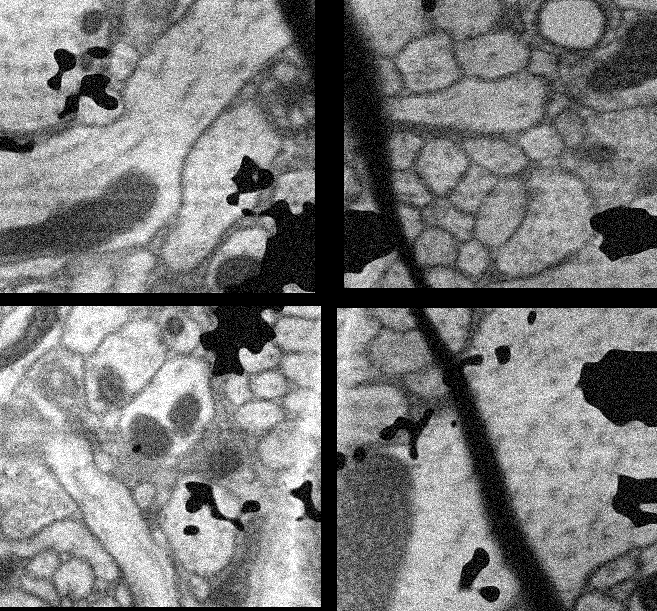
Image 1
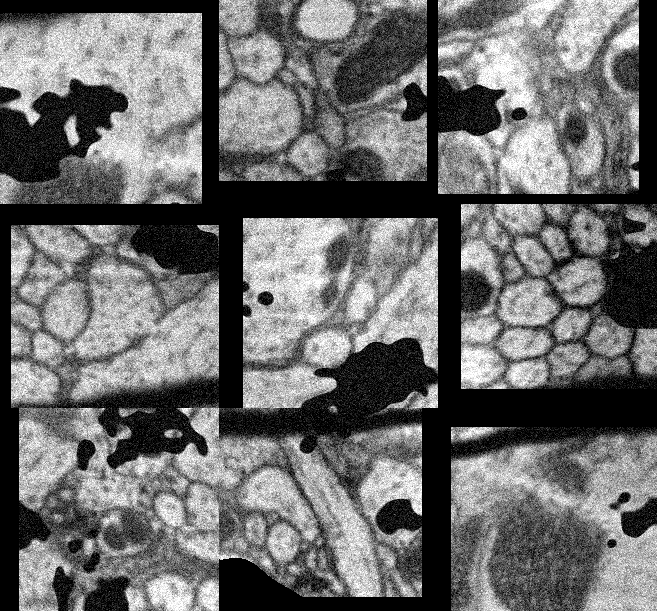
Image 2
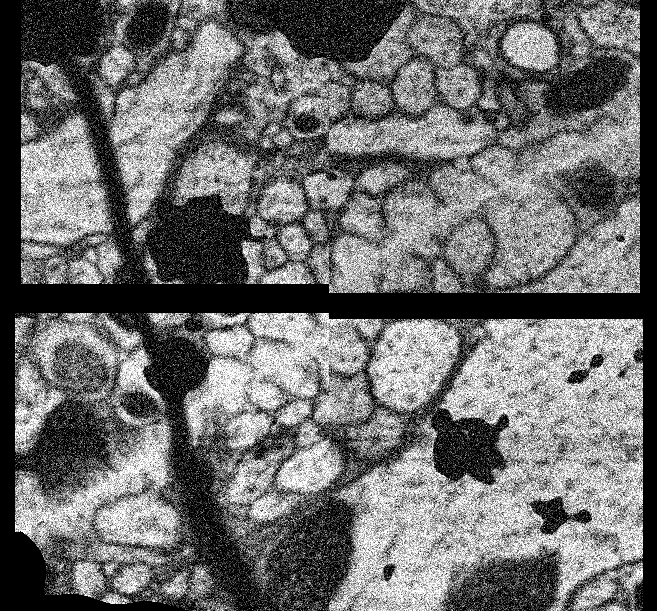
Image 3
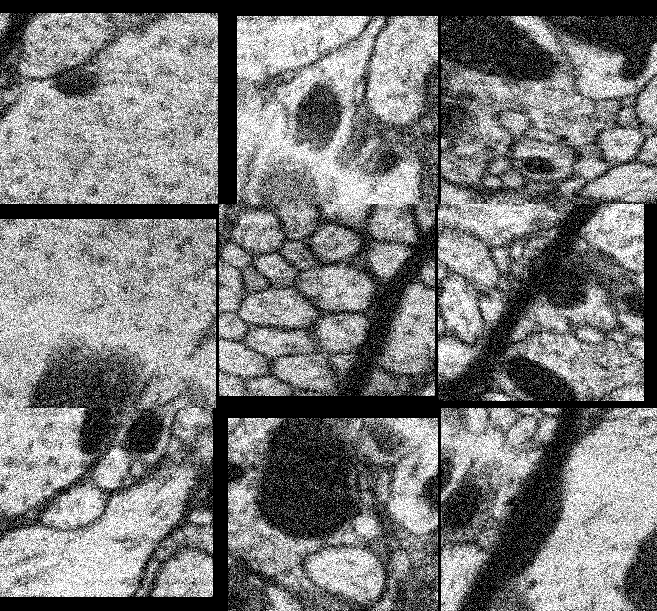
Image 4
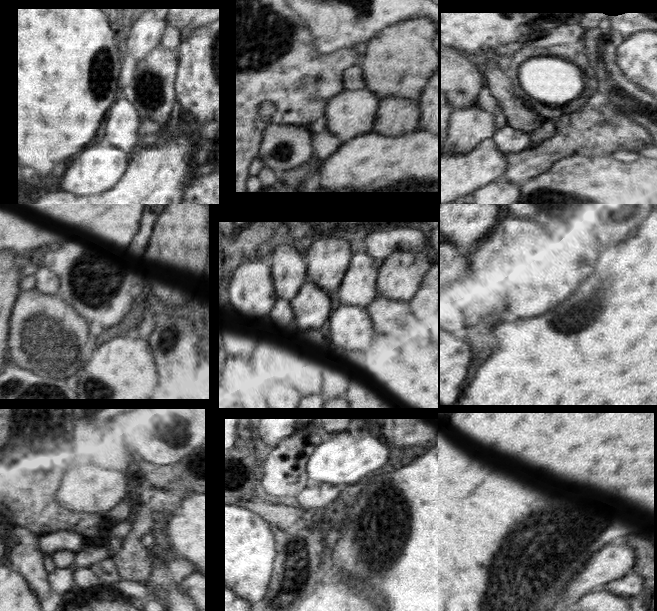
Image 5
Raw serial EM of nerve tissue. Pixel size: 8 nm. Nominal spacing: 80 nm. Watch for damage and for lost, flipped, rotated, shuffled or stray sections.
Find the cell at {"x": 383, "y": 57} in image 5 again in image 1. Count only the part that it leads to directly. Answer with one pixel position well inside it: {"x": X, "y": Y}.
{"x": 385, "y": 16}

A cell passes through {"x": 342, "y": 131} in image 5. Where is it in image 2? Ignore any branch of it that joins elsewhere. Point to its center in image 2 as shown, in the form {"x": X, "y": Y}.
{"x": 172, "y": 510}

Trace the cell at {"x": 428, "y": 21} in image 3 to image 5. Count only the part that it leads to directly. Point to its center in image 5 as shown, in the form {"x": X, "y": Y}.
{"x": 448, "y": 71}

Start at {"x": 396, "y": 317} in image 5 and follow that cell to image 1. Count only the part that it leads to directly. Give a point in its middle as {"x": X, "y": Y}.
{"x": 440, "y": 214}

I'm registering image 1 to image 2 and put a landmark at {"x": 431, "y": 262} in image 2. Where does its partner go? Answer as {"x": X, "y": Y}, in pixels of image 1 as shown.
{"x": 199, "y": 32}

